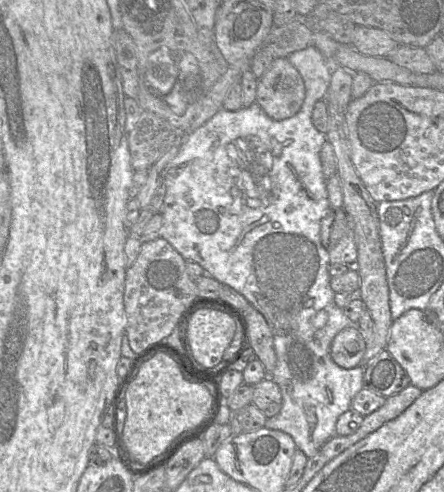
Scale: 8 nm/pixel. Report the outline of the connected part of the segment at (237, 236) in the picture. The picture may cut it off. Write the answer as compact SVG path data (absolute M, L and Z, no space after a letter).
M313 45L295 51L286 57L300 73L305 86L305 99L300 110L292 117L283 120L274 120L267 116L262 108L254 102L249 107L243 107L237 111L228 111L221 108L204 125L187 134L182 141L179 152L166 170L165 183L166 194L163 206L160 210L163 223L160 229L160 237L168 241L187 261L193 261L201 265L206 274L212 276L220 283L228 285L242 294L249 303L258 310L266 319L274 340L276 353L276 366L270 374L272 380L279 386L283 403L280 412L274 417L267 418L265 427L280 430L289 434L297 447L308 458L316 455L321 447L336 434L336 422L341 414L351 409L351 402L355 395L364 388L364 367L359 365L351 369L344 369L337 365L331 357L331 343L334 337L344 328L356 325L334 302L335 292L330 286L331 276L328 273L329 251L321 243L320 230L321 220L332 209L327 193L327 179L323 174L320 151L327 141L326 134L319 132L312 122L312 111L316 102L325 99L331 81L331 67L321 52Z

